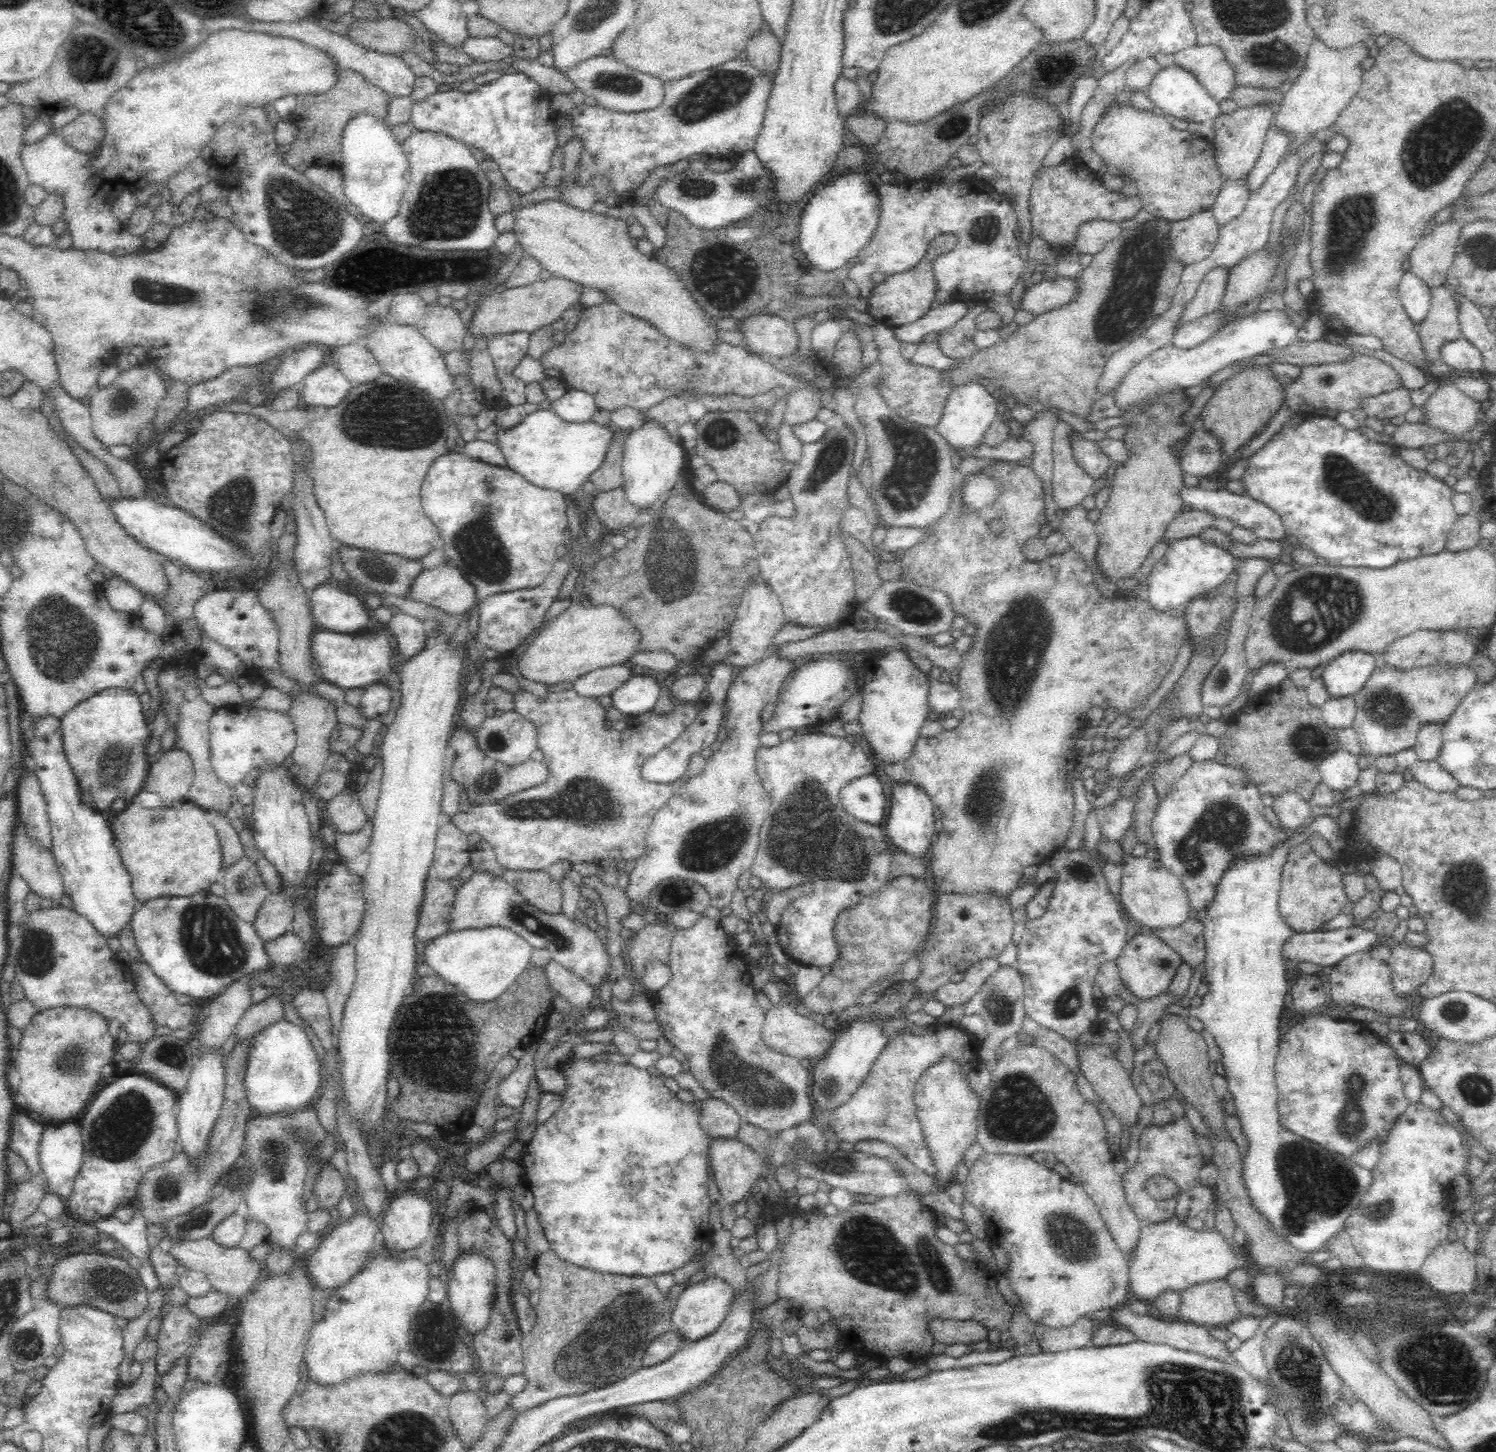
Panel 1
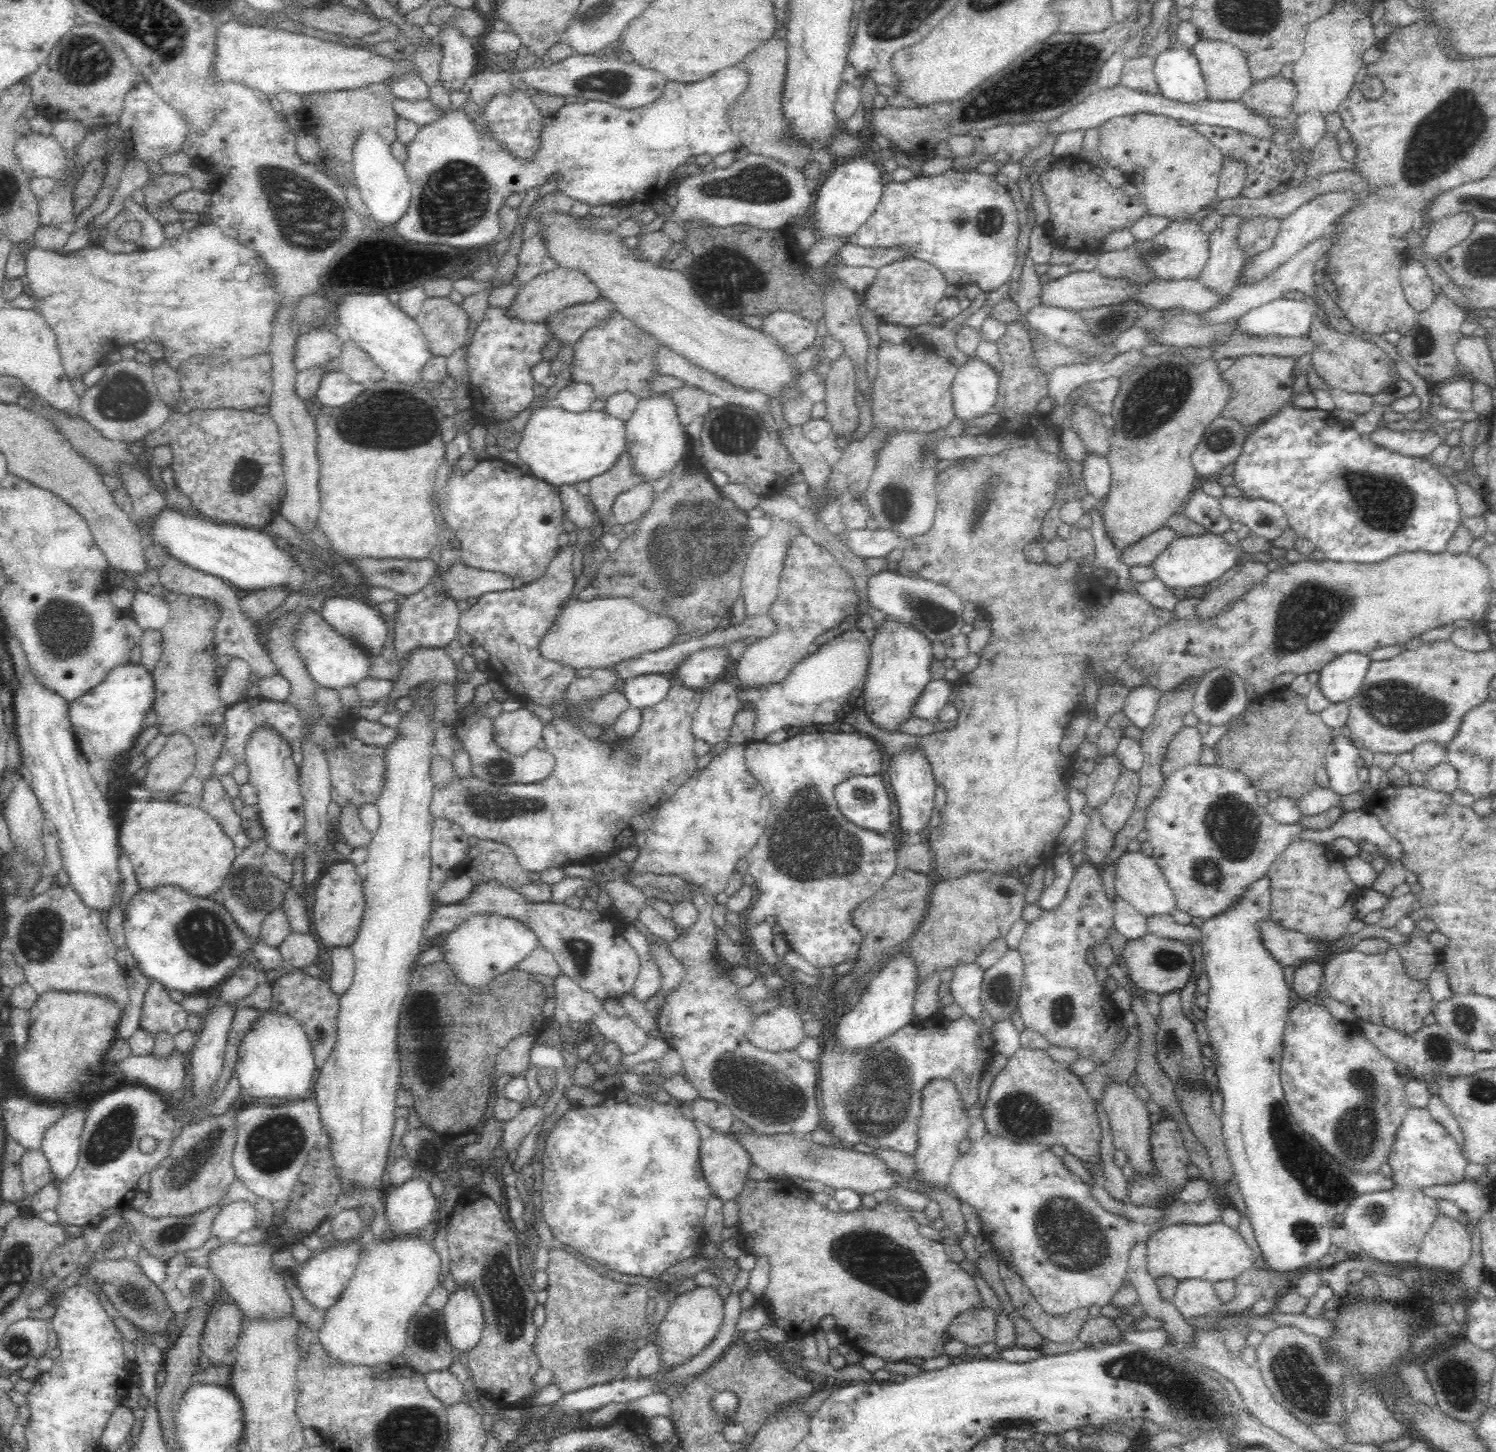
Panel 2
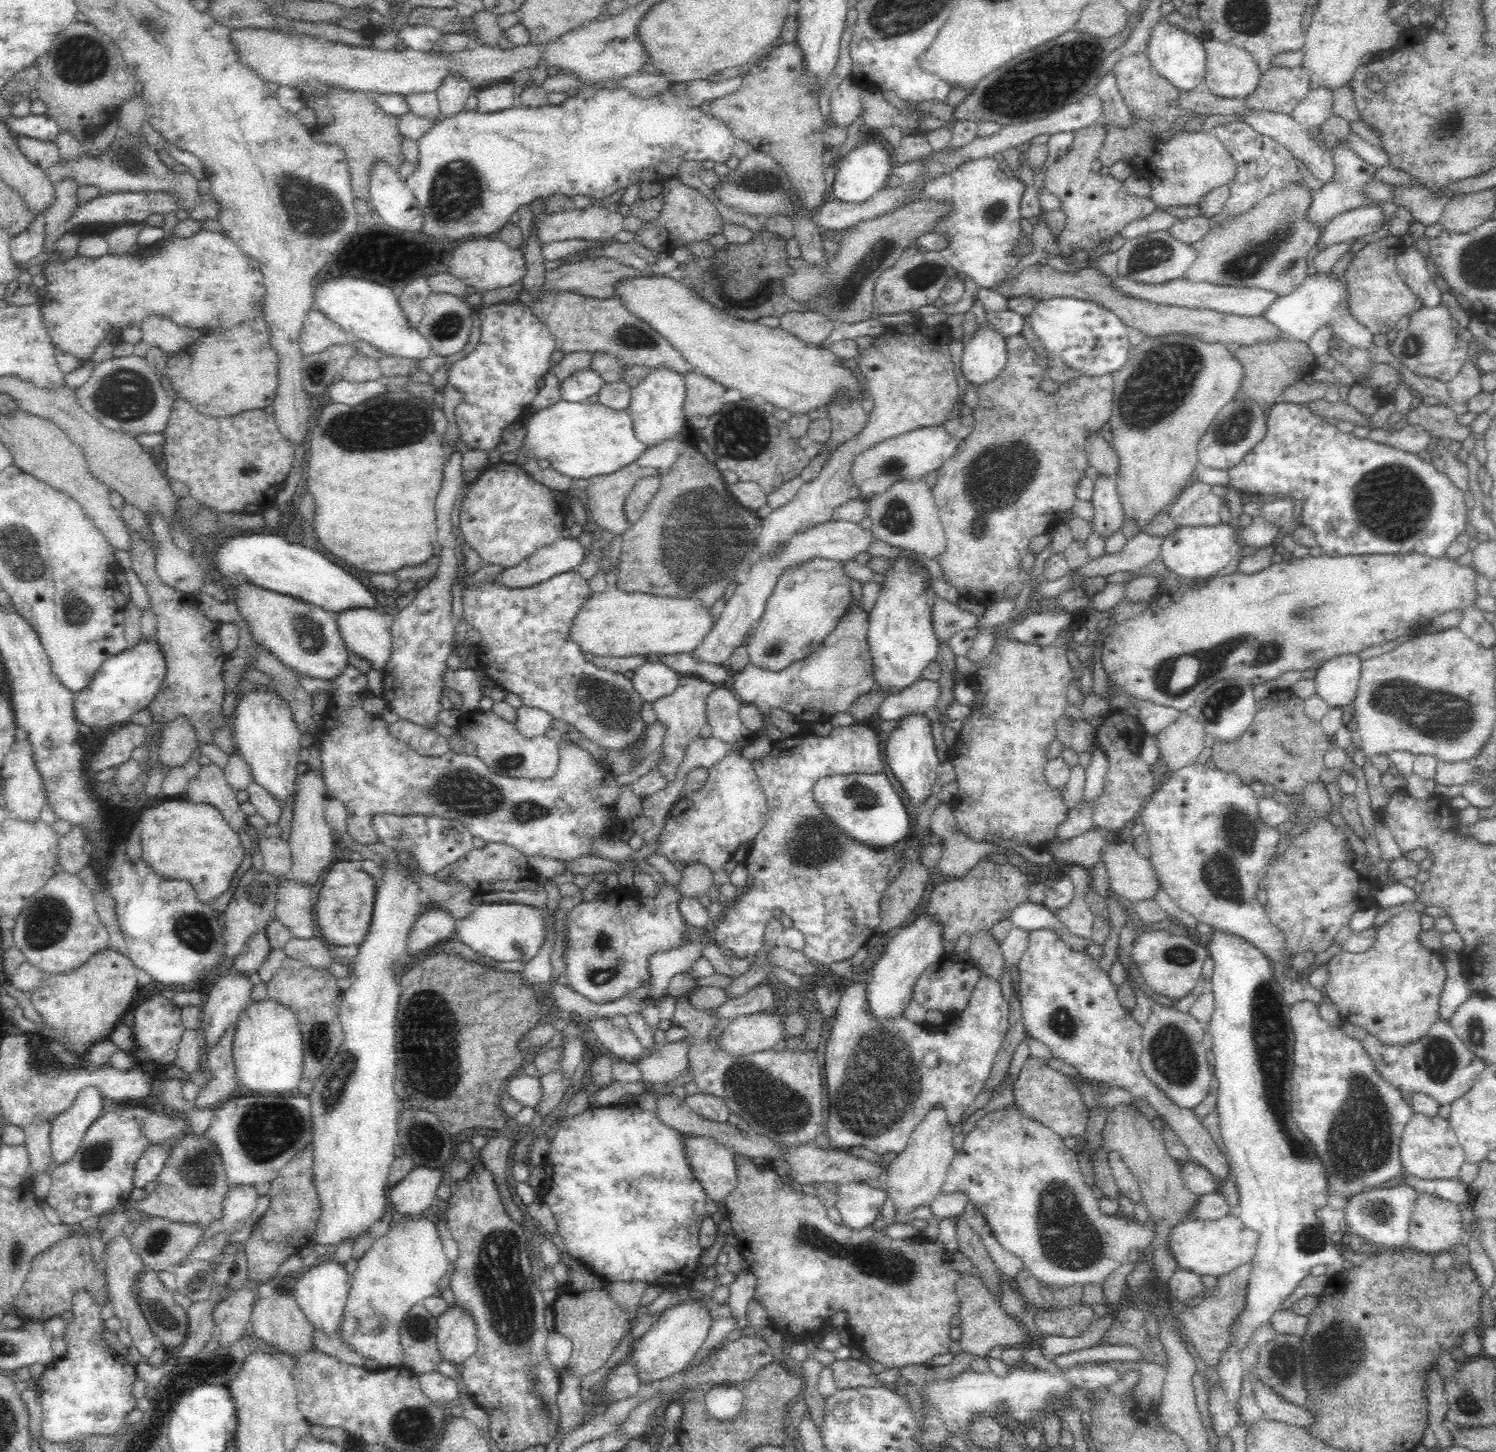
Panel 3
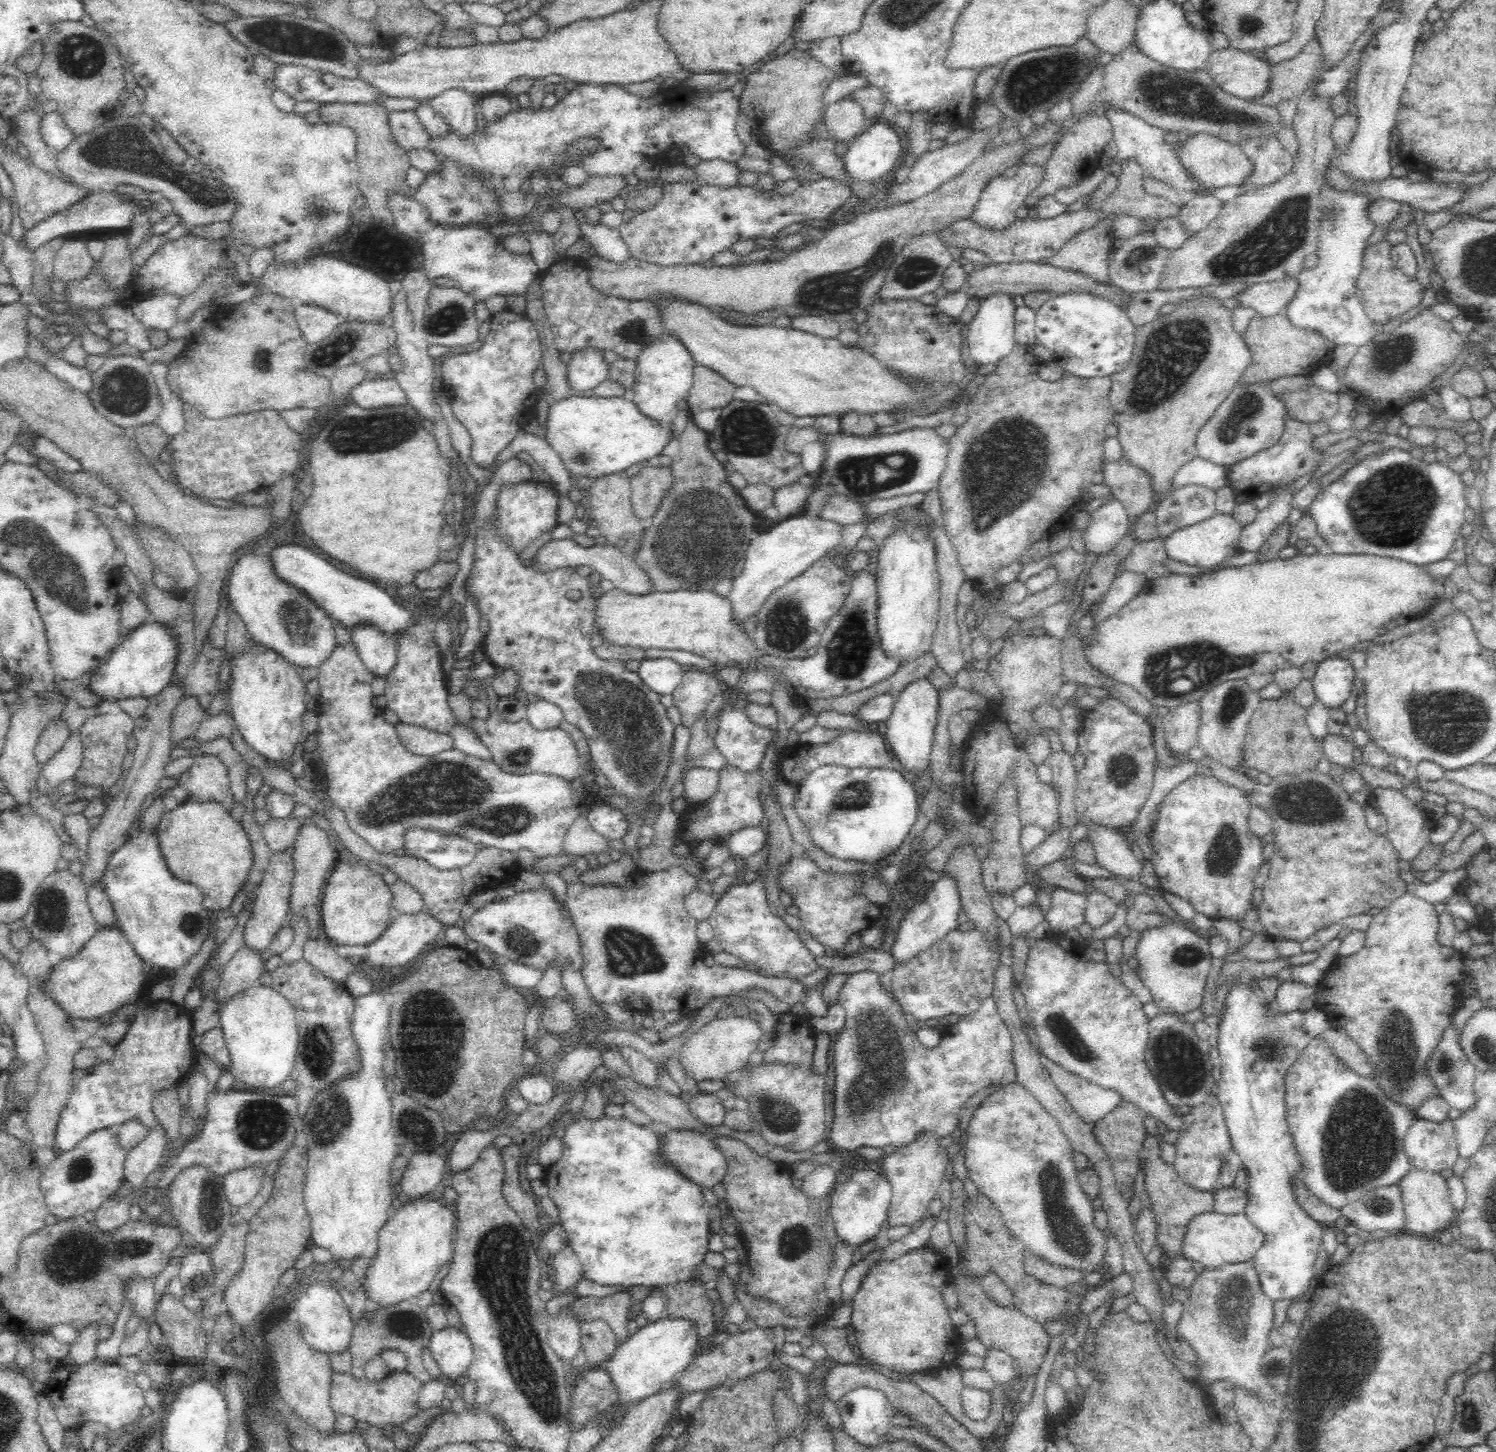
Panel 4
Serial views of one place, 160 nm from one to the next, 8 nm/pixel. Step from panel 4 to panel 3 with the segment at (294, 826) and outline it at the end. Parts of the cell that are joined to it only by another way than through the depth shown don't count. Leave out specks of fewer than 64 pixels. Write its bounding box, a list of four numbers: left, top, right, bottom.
[259,835,291,878]

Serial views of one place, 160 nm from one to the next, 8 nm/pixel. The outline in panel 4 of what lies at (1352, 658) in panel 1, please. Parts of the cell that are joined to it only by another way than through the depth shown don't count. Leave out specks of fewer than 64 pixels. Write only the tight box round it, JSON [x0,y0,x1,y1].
[1311,656,1357,709]

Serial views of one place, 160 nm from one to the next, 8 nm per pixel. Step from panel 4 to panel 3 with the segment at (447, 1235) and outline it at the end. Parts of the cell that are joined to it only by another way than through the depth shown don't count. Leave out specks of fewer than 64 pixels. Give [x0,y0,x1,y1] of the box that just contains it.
[340,1214,448,1368]

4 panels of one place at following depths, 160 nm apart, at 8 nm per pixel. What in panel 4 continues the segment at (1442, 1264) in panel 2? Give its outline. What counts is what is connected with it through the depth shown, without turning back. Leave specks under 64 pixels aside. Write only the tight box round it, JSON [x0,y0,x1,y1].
[1396,1167,1456,1235]

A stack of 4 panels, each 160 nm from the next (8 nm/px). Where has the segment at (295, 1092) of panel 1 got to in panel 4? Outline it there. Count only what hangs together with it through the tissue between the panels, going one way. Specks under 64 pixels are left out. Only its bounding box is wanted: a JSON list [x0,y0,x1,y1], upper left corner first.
[218,984,298,1088]

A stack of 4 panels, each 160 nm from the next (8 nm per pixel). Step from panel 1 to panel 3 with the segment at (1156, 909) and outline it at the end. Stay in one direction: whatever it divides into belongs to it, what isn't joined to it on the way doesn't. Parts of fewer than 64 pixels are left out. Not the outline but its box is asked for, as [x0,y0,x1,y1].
[1100,838,1160,902]

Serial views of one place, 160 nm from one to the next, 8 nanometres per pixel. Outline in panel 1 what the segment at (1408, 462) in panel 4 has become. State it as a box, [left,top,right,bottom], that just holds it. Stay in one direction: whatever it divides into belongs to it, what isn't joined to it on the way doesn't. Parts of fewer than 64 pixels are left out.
[1240,416,1458,569]

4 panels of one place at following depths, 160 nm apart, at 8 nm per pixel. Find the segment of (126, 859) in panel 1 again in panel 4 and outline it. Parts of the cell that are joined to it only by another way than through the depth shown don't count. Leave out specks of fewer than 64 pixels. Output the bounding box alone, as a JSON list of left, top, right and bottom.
[156,799,254,912]

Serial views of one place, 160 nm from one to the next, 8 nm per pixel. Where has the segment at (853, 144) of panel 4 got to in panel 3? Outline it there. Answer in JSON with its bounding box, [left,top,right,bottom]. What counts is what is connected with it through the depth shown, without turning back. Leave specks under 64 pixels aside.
[831,140,892,202]

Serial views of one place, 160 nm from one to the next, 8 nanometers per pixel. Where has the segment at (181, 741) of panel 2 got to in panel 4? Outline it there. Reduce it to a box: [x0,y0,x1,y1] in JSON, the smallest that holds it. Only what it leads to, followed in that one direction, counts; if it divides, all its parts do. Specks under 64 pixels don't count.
[171,695,206,747]

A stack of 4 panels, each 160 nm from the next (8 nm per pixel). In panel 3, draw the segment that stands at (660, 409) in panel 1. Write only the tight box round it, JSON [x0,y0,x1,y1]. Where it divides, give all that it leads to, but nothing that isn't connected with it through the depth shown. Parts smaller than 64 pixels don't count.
[684,370,727,418]

